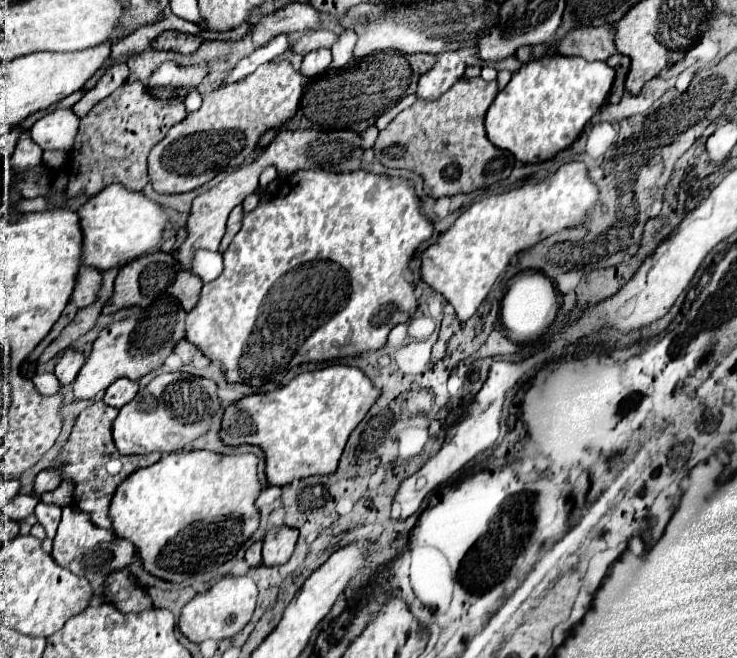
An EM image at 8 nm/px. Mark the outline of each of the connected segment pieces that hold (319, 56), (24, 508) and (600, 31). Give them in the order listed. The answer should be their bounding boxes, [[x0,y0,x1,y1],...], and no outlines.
[[300,49,332,77],[2,495,38,521],[558,25,616,61]]

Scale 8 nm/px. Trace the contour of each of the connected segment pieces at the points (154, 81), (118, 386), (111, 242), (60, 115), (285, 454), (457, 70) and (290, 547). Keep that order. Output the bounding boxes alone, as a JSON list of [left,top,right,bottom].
[[148,61,208,111],[104,379,138,409],[78,185,170,271],[30,109,80,151],[220,365,380,487],[418,51,466,99],[262,527,298,567]]

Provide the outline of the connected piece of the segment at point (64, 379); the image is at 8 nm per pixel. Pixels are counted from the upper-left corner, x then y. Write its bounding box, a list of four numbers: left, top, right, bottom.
[54,349,84,387]

